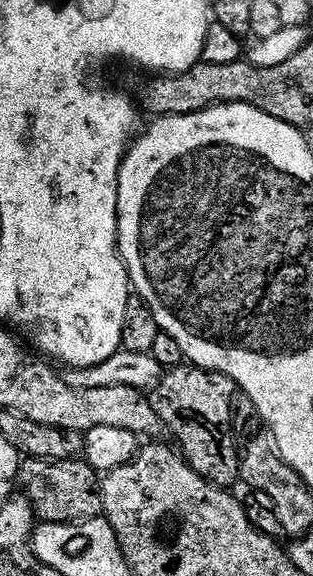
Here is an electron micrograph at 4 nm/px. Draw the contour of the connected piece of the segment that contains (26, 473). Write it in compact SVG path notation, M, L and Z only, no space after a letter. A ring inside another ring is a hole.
M28 457L20 464L17 478L22 496L31 503L32 514L44 521L87 521L103 511L99 494L101 477L97 470L79 457L66 457L50 461Z

